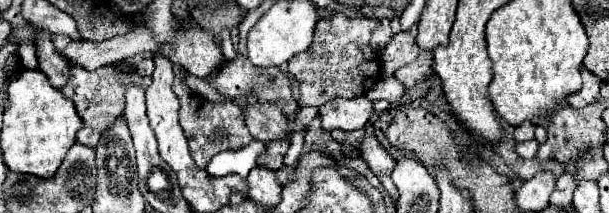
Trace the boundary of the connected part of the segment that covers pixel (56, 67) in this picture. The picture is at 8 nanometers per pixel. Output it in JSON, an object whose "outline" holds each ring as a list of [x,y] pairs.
{"outline":[[[38,29],[38,41],[36,41],[36,43],[38,43],[38,45],[36,45],[38,69],[40,69],[42,73],[46,73],[48,79],[50,79],[50,85],[60,91],[60,89],[66,85],[68,75],[70,75],[68,61],[54,49],[48,31],[40,31],[40,29]]]}

